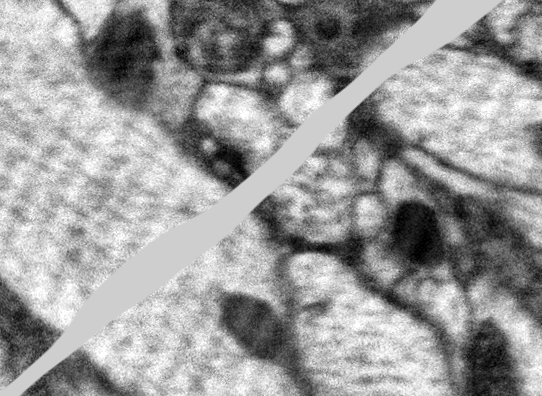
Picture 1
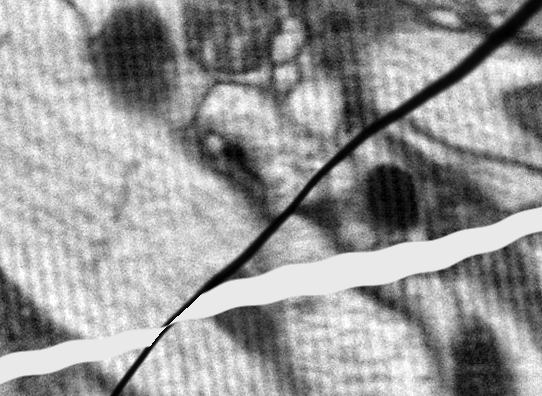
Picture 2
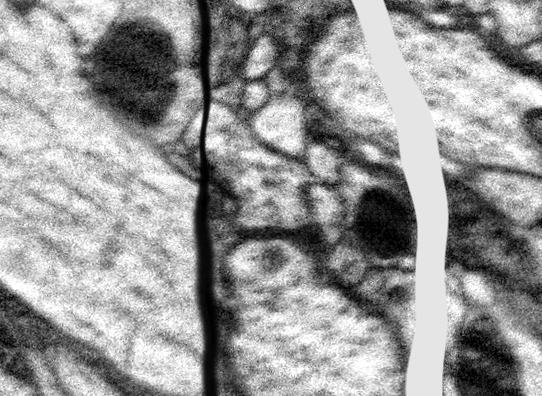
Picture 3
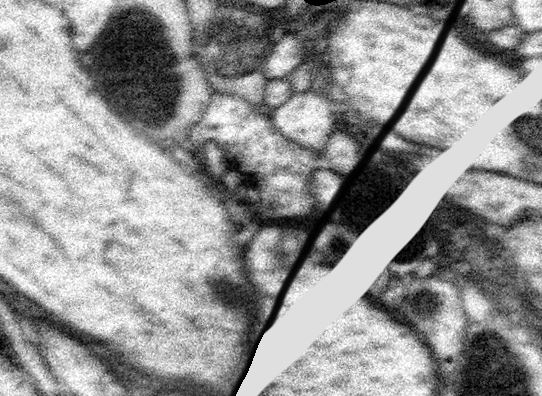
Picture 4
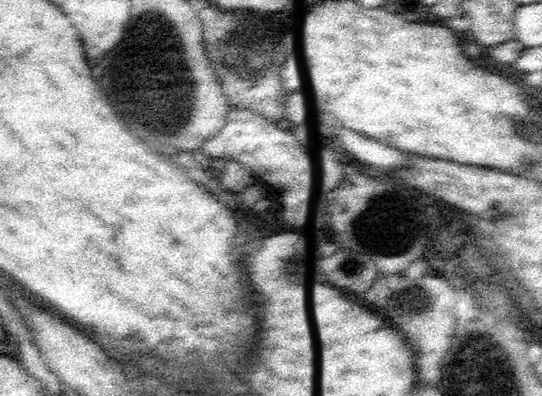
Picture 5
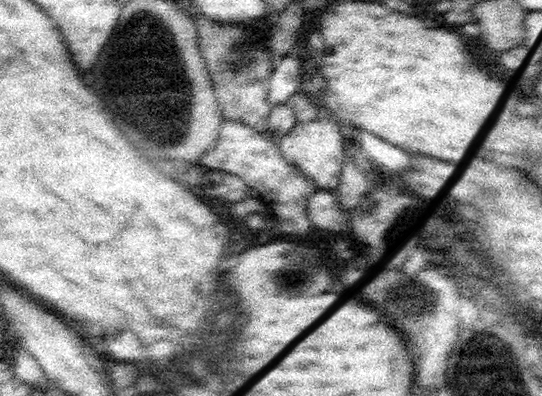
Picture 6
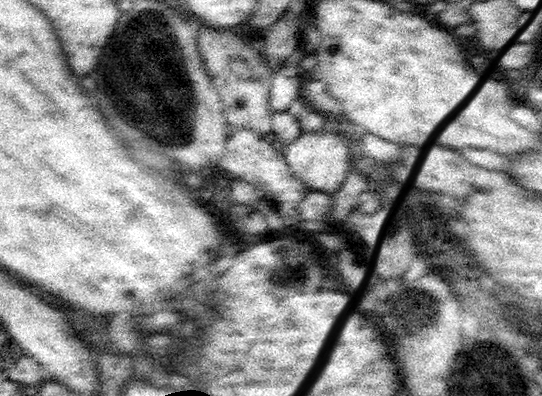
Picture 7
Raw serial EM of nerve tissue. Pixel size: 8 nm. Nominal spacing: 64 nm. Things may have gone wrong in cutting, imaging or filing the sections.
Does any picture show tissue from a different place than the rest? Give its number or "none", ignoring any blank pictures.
none

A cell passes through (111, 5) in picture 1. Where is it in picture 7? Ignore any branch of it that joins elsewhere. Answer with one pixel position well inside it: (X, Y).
(85, 18)

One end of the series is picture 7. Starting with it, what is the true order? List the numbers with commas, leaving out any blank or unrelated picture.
7, 6, 5, 4, 3, 2, 1

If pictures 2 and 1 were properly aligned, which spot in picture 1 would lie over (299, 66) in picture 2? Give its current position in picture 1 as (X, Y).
(290, 70)

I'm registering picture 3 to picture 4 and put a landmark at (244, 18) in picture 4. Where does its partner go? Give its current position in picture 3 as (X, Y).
(221, 22)

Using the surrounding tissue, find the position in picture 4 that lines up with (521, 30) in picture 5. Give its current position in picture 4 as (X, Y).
(512, 15)

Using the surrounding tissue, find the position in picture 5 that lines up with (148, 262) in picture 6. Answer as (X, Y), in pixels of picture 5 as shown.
(151, 256)

